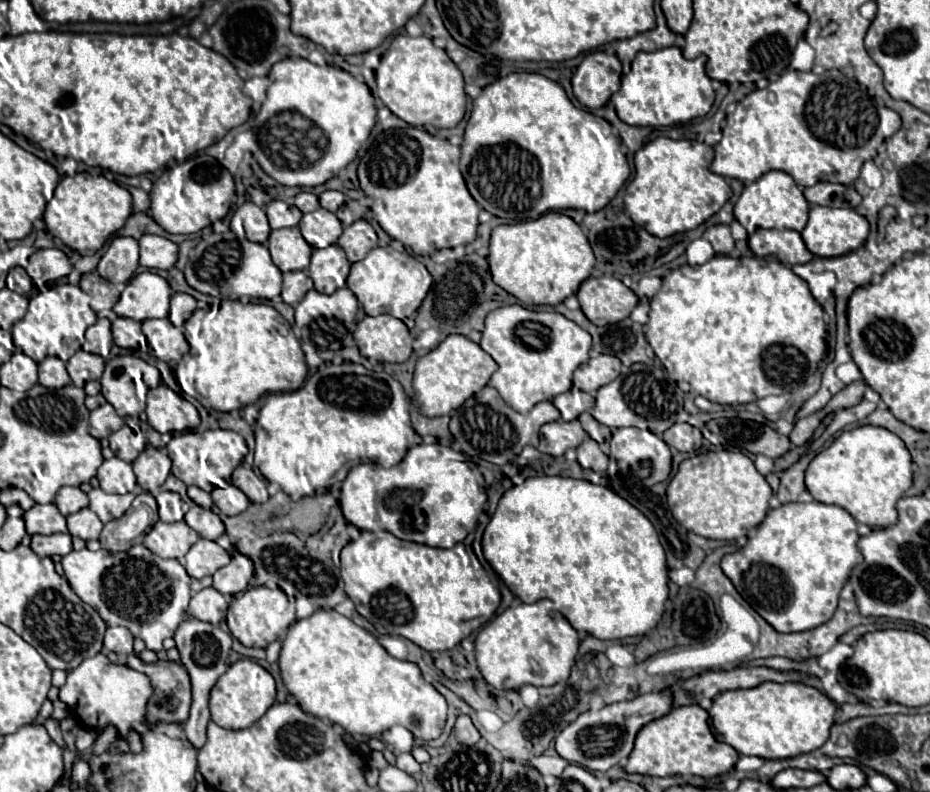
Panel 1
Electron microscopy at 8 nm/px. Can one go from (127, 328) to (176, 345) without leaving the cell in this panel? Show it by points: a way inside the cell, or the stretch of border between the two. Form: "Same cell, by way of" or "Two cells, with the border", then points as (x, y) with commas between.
Two cells, with the border (144, 321), (142, 323), (142, 331), (144, 331), (144, 335), (148, 339), (148, 345), (150, 345), (150, 349), (152, 349), (152, 353), (156, 357)

